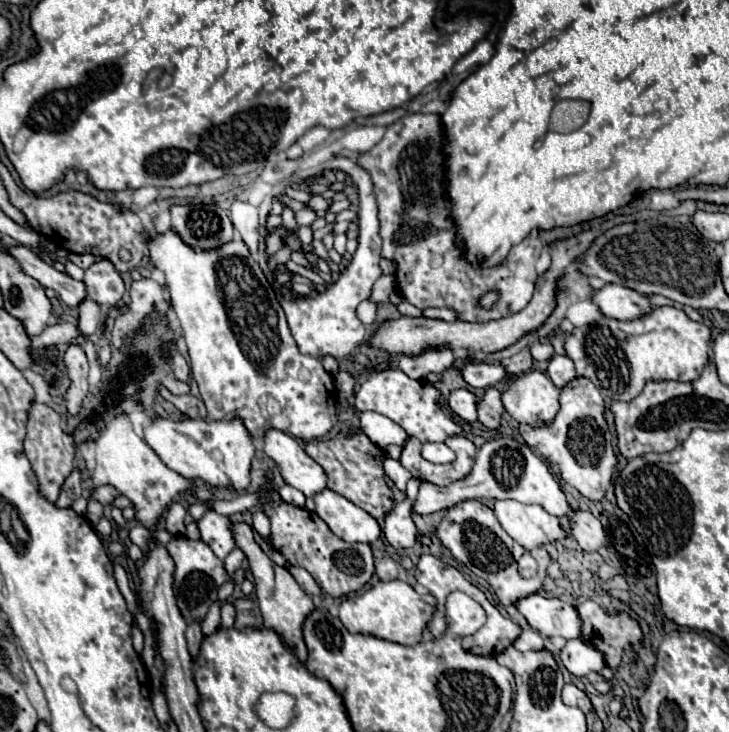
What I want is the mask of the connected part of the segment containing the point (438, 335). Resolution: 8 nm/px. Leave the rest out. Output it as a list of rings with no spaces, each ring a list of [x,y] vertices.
[[[558,240],[550,246],[550,254],[552,254],[552,266],[548,268],[548,272],[544,272],[542,276],[538,276],[536,280],[536,290],[532,300],[528,302],[528,306],[508,318],[500,318],[500,320],[490,320],[490,322],[442,322],[442,320],[430,320],[430,318],[406,318],[400,316],[396,320],[386,320],[382,322],[376,332],[366,340],[366,346],[376,348],[376,350],[386,350],[388,354],[406,354],[406,356],[418,356],[424,350],[430,348],[466,348],[470,352],[470,356],[474,352],[500,352],[508,346],[512,346],[514,342],[518,342],[524,334],[536,332],[546,320],[548,316],[554,312],[556,308],[556,292],[558,292],[558,280],[564,272],[564,268],[568,266],[568,240]]]

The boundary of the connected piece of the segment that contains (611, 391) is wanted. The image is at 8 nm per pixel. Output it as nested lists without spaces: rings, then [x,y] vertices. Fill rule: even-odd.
[[[662,306],[654,308],[648,318],[632,322],[602,318],[592,326],[574,328],[574,332],[566,336],[564,348],[576,366],[576,374],[592,380],[608,400],[632,400],[650,380],[692,382],[700,378],[708,362],[710,338],[712,330],[708,326],[690,320],[678,308]]]

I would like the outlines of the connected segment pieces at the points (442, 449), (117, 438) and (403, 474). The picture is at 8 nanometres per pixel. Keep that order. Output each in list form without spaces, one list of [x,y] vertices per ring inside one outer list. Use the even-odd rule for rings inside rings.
[[[438,442],[424,444],[422,446],[422,456],[428,462],[434,462],[434,464],[448,464],[448,462],[456,460],[456,454],[446,444],[438,444]]]
[[[118,414],[114,420],[110,420],[106,424],[104,434],[98,438],[96,470],[90,476],[90,482],[92,482],[90,488],[102,486],[102,484],[116,486],[120,494],[124,494],[126,498],[132,500],[132,504],[136,508],[136,520],[148,528],[158,526],[158,520],[160,520],[164,508],[168,508],[168,504],[172,500],[176,500],[182,490],[186,490],[186,488],[190,490],[190,486],[194,486],[192,480],[170,470],[158,458],[158,454],[140,436],[136,436],[130,420],[124,414]]]
[[[384,458],[384,472],[386,472],[386,476],[396,484],[396,488],[398,490],[406,490],[406,482],[412,478],[410,474],[408,474],[408,470],[404,470],[402,466],[400,466],[400,462],[398,460],[388,460],[388,458]]]

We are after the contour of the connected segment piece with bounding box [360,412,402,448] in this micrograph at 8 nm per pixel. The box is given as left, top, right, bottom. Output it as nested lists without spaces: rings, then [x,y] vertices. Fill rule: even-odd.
[[[362,412],[360,414],[360,430],[380,448],[388,444],[402,444],[398,436],[390,436],[390,420],[376,412]]]

